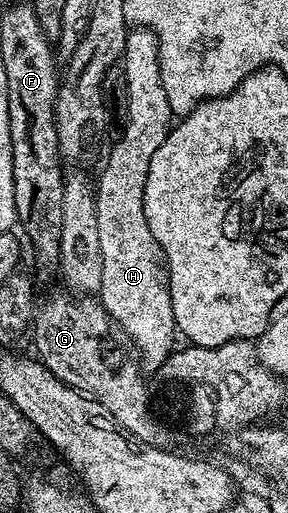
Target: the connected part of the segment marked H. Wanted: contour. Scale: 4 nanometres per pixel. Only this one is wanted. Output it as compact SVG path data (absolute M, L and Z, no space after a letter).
M131 28L126 34L126 51L122 54L120 64L126 72L128 87L126 129L117 138L118 142L98 177L98 183L96 181L96 218L103 259L100 300L110 320L136 350L141 364L147 370L158 371L175 352L176 328L166 254L162 252L160 243L156 243L156 235L152 235L152 227L148 227L148 219L144 215L144 187L148 179L148 167L152 163L152 155L156 155L160 143L164 143L172 128L172 114L162 82L156 34L151 29Z

